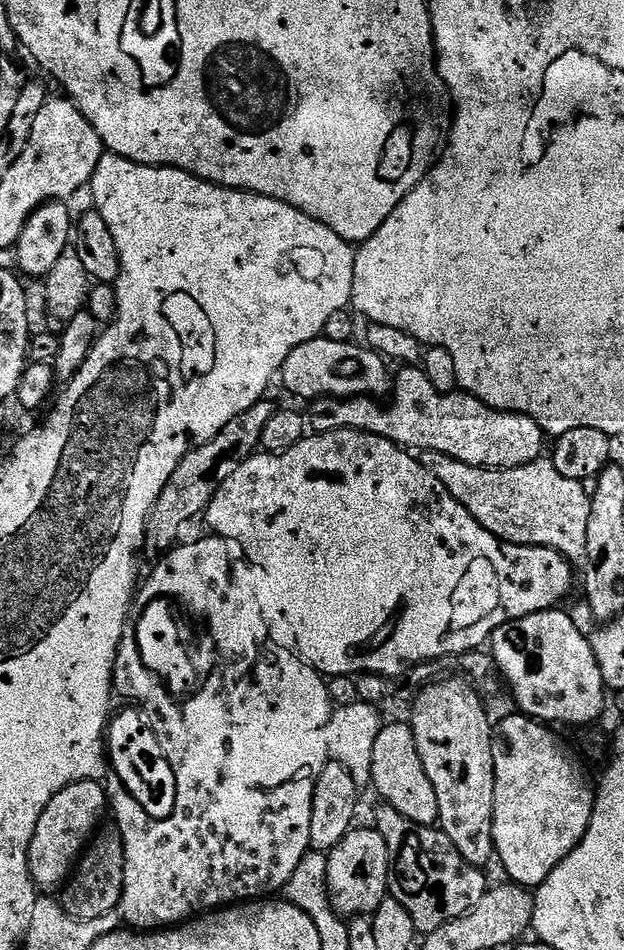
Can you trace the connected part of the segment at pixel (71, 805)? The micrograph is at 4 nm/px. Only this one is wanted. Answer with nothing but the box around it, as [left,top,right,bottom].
[28,780,108,889]

